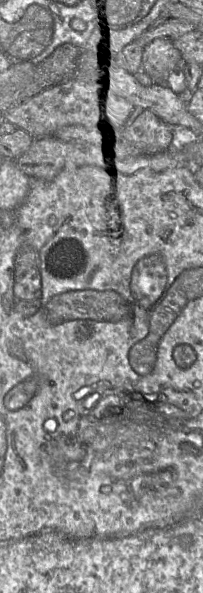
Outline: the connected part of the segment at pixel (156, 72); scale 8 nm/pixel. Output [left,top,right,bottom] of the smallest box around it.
[143,38,183,85]

